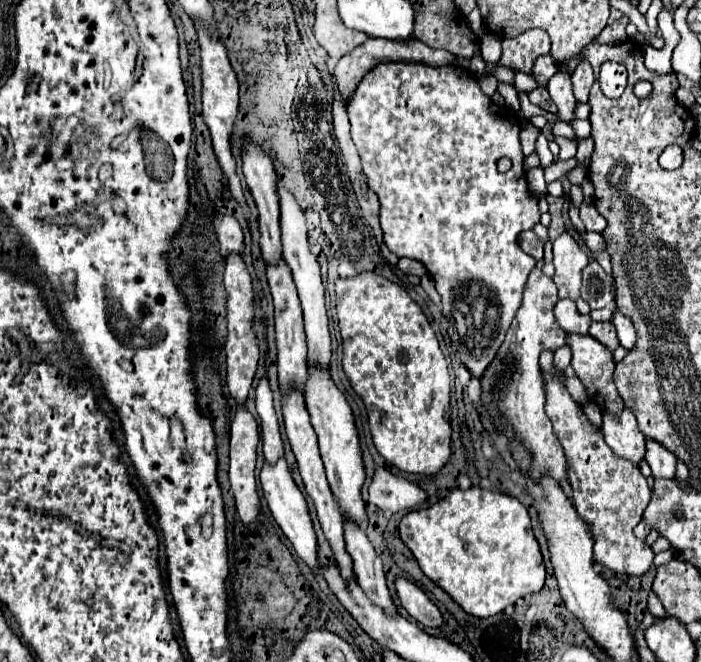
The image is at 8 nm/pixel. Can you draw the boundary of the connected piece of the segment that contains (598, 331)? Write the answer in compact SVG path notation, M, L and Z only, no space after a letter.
M593 322L589 328L589 334L599 340L607 350L615 350L619 348L619 340L617 340L617 332L615 326L611 322Z

